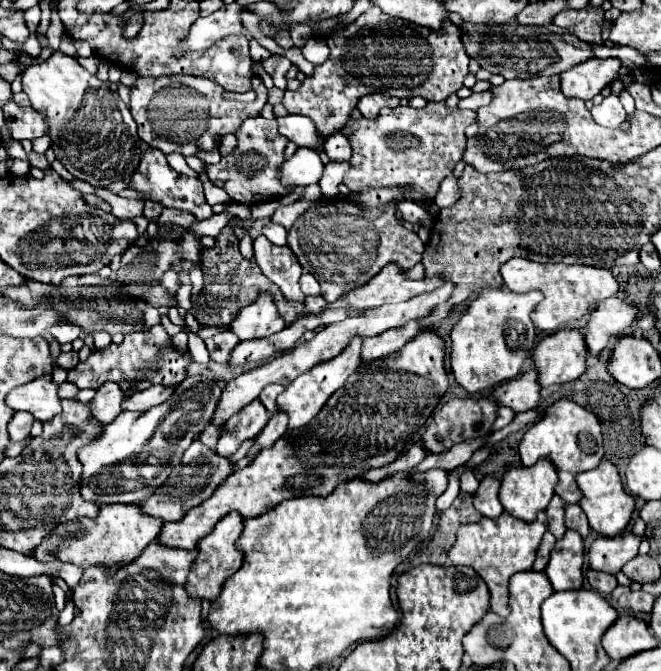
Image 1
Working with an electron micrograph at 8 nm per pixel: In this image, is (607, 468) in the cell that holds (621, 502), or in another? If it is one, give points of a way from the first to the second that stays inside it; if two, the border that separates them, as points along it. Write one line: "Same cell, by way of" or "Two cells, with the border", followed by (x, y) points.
Same cell, by way of (614, 485)

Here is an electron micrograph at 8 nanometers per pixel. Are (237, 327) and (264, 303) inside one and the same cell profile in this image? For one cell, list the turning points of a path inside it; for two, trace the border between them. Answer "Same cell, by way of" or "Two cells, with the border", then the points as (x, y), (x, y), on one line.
Same cell, by way of (262, 320)

